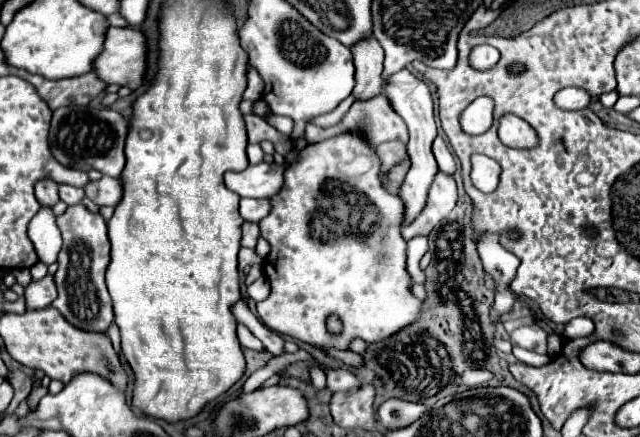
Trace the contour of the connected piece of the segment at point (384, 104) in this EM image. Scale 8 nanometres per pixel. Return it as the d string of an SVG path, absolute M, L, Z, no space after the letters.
M381 94L381 96L377 96L377 98L369 100L369 102L355 102L337 126L317 128L313 124L307 124L307 128L305 128L305 140L307 140L307 144L317 144L317 142L323 142L325 138L333 138L333 136L345 134L349 130L357 130L357 134L361 134L361 138L365 138L365 142L369 142L371 146L379 146L381 142L387 142L387 140L407 142L407 136L409 136L405 122L393 112L393 108L389 106L387 98Z

